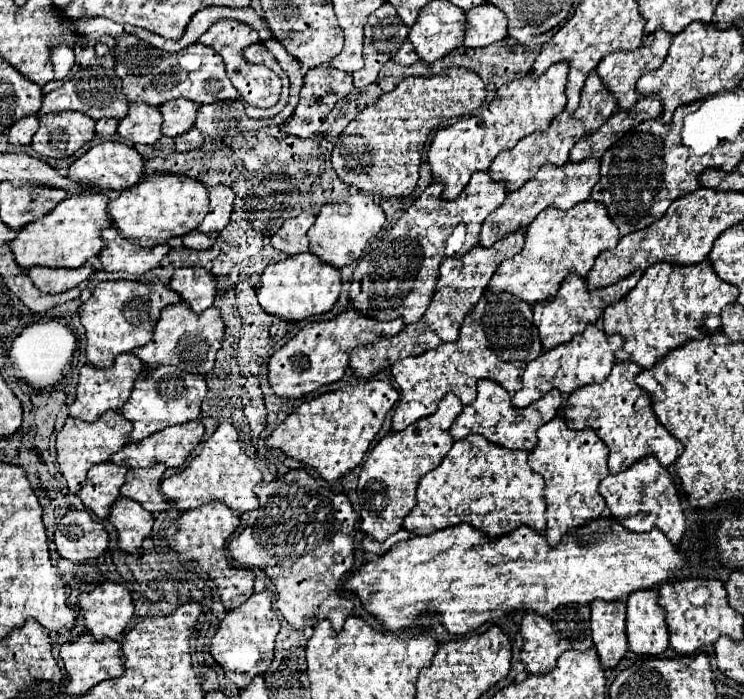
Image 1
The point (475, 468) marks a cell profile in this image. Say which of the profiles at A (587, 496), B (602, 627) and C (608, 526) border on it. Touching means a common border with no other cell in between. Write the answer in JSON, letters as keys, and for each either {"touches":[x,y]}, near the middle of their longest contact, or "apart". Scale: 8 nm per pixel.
{"A":{"touches":[544,490]},"B":"apart","C":{"touches":[483,532]}}

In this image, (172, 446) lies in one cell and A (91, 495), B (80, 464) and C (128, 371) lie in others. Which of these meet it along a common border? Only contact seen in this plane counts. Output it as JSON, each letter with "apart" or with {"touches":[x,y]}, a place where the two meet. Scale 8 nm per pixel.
{"A":{"touches":[118,464]},"B":{"touches":[120,449]},"C":"apart"}

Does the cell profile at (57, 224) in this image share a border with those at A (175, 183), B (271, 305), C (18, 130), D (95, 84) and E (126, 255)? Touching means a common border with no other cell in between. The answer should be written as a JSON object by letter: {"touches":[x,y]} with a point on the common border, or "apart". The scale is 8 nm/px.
{"A":{"touches":[110,214]},"B":"apart","C":"apart","D":"apart","E":{"touches":[102,238]}}

